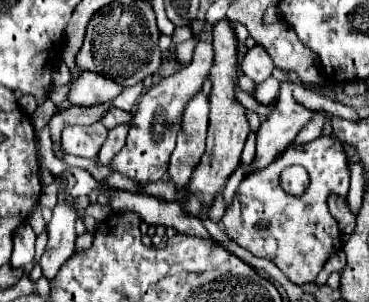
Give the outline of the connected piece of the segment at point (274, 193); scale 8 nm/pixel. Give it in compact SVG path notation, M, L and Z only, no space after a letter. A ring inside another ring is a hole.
M332 135L318 137L300 147L286 149L286 155L276 159L268 169L252 171L236 191L238 211L234 213L232 205L226 207L222 223L228 237L240 247L256 257L272 261L292 283L306 285L316 279L326 259L342 249L342 239L326 199L331 193L346 197L349 187L350 175L342 143ZM288 165L300 165L308 173L310 185L300 197L294 197L280 187L280 173Z

